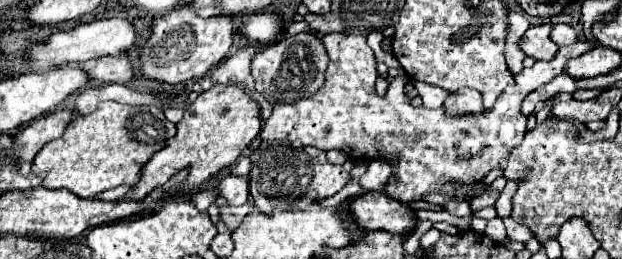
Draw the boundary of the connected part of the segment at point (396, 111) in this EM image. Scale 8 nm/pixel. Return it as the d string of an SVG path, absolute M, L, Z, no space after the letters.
M328 33L324 35L324 47L328 51L330 63L326 69L326 83L320 87L320 91L308 99L300 99L294 103L280 103L274 105L272 115L264 121L260 139L262 141L302 141L304 145L312 145L318 149L340 149L352 159L382 159L386 161L388 157L396 157L396 163L392 165L392 175L386 183L386 193L390 197L396 197L398 201L412 203L420 201L426 193L440 191L446 183L456 183L456 185L472 185L472 181L482 181L484 175L490 169L504 169L510 151L520 145L526 133L526 117L520 111L522 99L532 93L536 87L552 81L560 73L564 73L566 65L570 59L580 57L592 45L588 41L578 41L570 47L560 47L558 55L552 61L536 61L532 67L522 69L522 73L514 75L514 83L504 89L504 93L496 99L496 105L488 113L466 113L464 117L448 117L446 109L426 109L426 107L412 107L408 95L404 93L406 85L406 75L396 77L394 83L388 85L388 91L384 97L380 97L374 89L374 81L378 77L376 71L376 59L374 51L366 45L366 37L362 33Z

